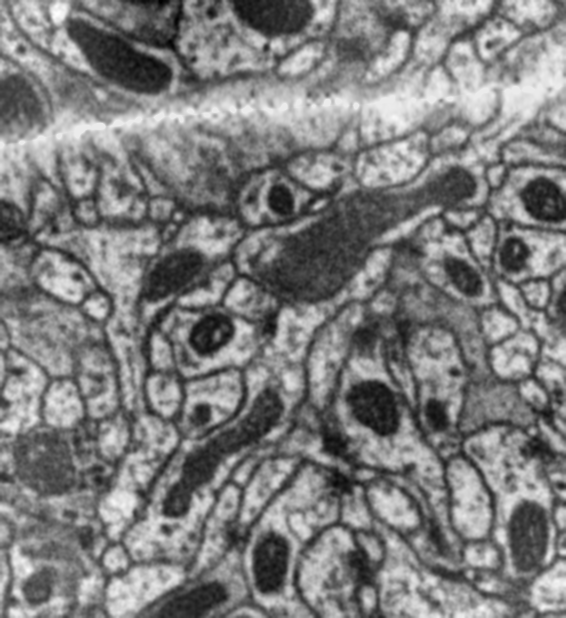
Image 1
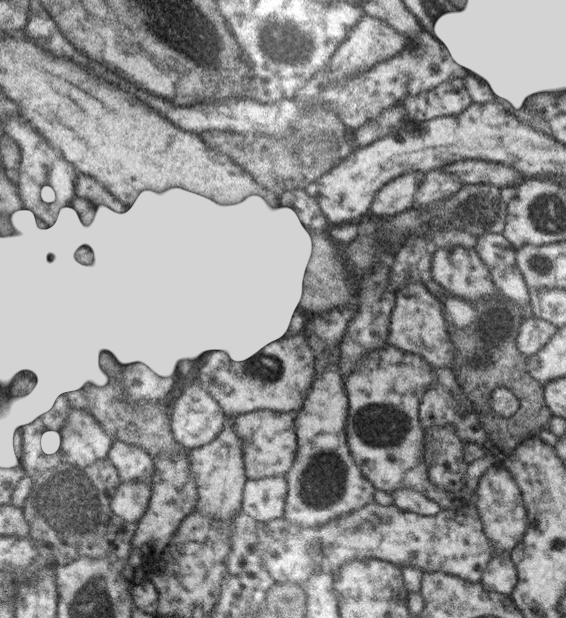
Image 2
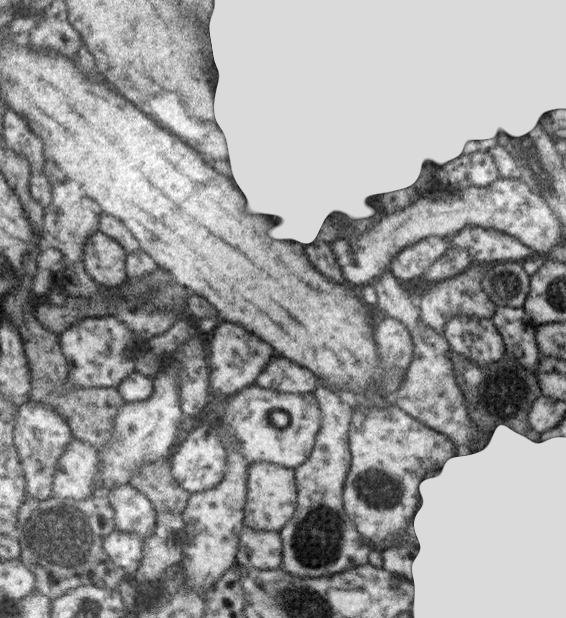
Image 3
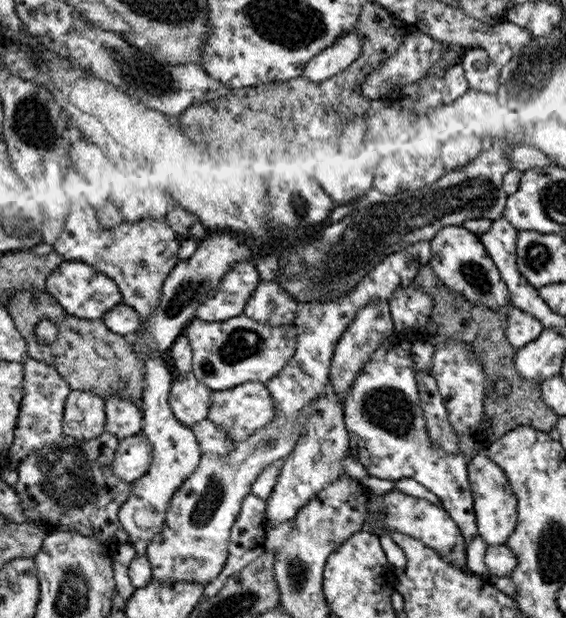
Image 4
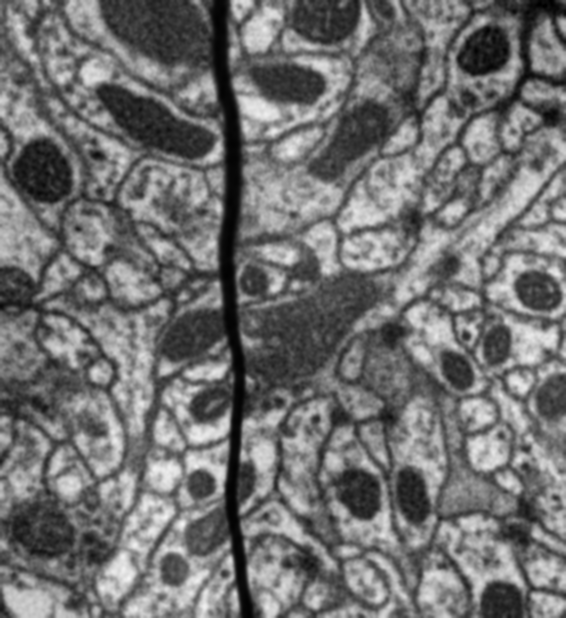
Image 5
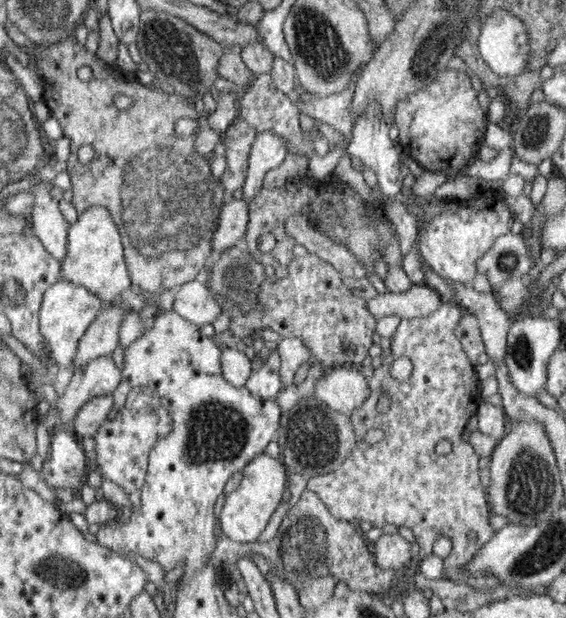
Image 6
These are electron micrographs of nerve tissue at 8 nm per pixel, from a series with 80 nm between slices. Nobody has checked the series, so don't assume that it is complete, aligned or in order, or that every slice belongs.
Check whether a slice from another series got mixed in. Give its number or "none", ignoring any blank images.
6

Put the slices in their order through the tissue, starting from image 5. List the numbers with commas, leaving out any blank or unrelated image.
5, 1, 4, 2, 3

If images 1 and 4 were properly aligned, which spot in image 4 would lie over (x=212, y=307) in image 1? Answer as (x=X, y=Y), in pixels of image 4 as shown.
(x=230, y=318)

